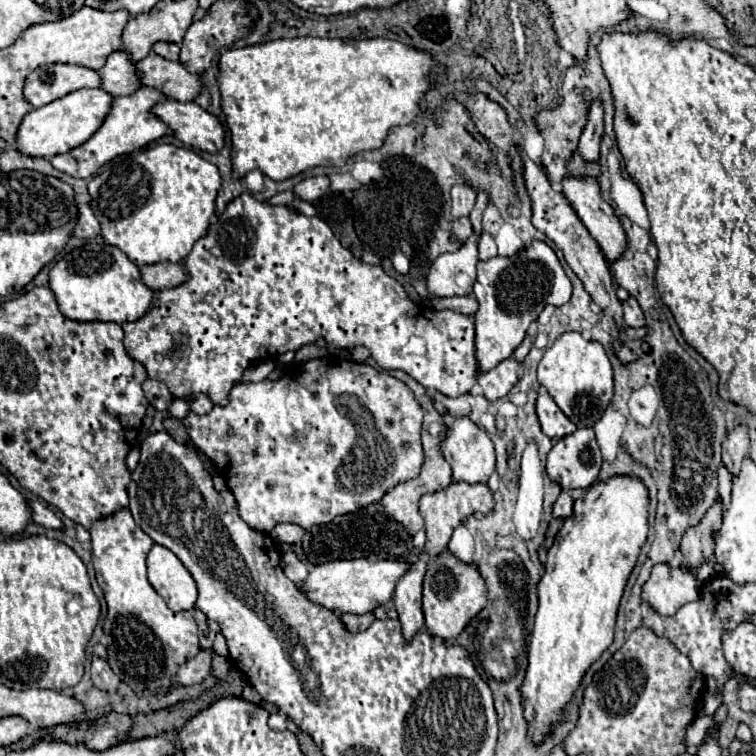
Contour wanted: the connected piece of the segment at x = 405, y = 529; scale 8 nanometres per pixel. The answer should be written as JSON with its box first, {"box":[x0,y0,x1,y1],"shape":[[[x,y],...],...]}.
{"box":[302,422,452,564],"shape":[[[424,422],[424,428],[422,428],[422,446],[424,446],[426,460],[418,478],[394,486],[376,504],[360,508],[358,512],[338,516],[328,524],[320,524],[308,530],[302,538],[302,548],[308,562],[324,564],[324,562],[344,560],[344,558],[366,558],[372,554],[376,558],[400,558],[408,552],[408,542],[418,530],[424,528],[424,520],[418,512],[418,500],[428,492],[438,492],[438,490],[448,488],[452,482],[450,464],[444,460],[442,450],[440,450],[440,442],[446,436],[446,426],[442,424],[442,430],[438,436],[432,436],[426,430],[426,426],[428,422]]]}

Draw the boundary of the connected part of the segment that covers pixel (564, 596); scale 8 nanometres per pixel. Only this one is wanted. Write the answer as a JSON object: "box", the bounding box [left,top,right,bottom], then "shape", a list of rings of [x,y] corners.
{"box":[522,476,648,744],"shape":[[[612,476],[608,480],[596,480],[582,500],[574,502],[572,516],[564,518],[560,532],[548,550],[546,574],[538,582],[540,606],[528,646],[528,670],[522,684],[524,716],[530,722],[530,736],[538,744],[544,732],[554,722],[562,720],[562,708],[572,700],[588,666],[600,658],[600,654],[614,640],[614,620],[618,604],[630,572],[636,566],[642,544],[648,536],[648,488],[640,478]]]}

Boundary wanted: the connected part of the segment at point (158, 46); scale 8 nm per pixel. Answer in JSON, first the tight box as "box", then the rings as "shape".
{"box":[152,42,180,60],"shape":[[[156,42],[152,46],[152,50],[158,54],[158,56],[164,56],[168,60],[176,60],[178,54],[180,54],[180,46],[178,44],[172,44],[172,42]]]}

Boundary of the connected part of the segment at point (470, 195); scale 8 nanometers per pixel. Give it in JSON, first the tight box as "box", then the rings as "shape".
{"box":[452,184,476,218],"shape":[[[458,184],[452,188],[452,216],[462,218],[468,216],[470,210],[474,208],[476,202],[476,192],[468,184]]]}

